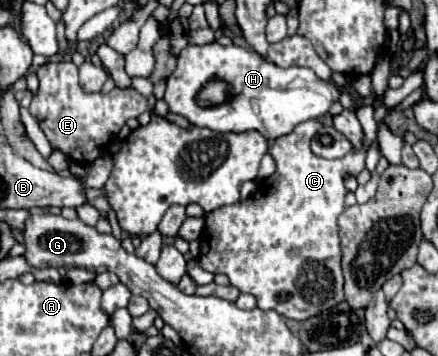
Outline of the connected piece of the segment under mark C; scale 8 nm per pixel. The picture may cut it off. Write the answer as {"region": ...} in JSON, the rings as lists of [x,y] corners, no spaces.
{"region":[[[363,106],[357,110],[357,118],[363,122],[363,132],[365,132],[365,140],[363,140],[363,150],[357,150],[357,152],[349,152],[345,158],[339,158],[339,160],[325,160],[325,158],[317,158],[309,144],[311,144],[311,138],[317,134],[317,130],[321,128],[319,126],[319,120],[307,120],[303,124],[297,124],[295,130],[287,136],[281,136],[275,140],[275,144],[271,146],[271,156],[277,164],[277,172],[259,182],[261,188],[257,188],[247,200],[241,200],[241,202],[235,202],[231,206],[223,206],[223,208],[217,208],[215,212],[209,212],[205,216],[205,230],[203,230],[203,236],[201,236],[201,254],[199,254],[199,266],[211,274],[225,274],[229,278],[229,282],[239,288],[241,292],[247,292],[247,294],[253,294],[257,298],[257,306],[261,310],[275,310],[279,312],[283,318],[289,318],[289,320],[307,320],[307,318],[313,318],[317,316],[319,312],[325,312],[337,304],[341,304],[345,300],[343,296],[343,270],[341,270],[341,238],[339,238],[339,224],[337,224],[337,218],[339,214],[343,212],[345,208],[345,196],[347,196],[347,188],[343,186],[343,180],[347,174],[359,174],[363,168],[365,168],[365,152],[367,148],[375,142],[375,134],[377,134],[377,124],[373,124],[373,106]]]}

